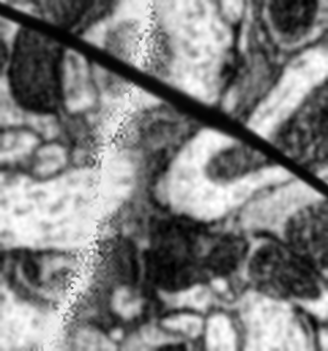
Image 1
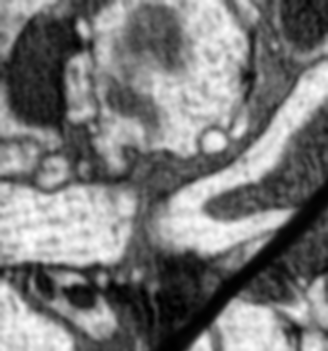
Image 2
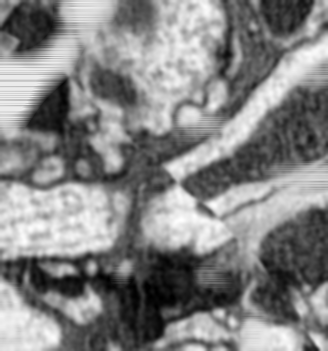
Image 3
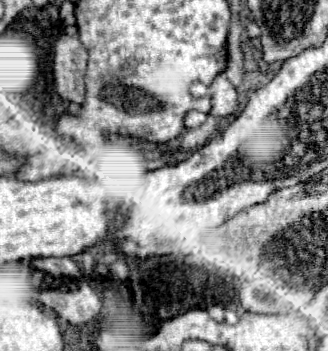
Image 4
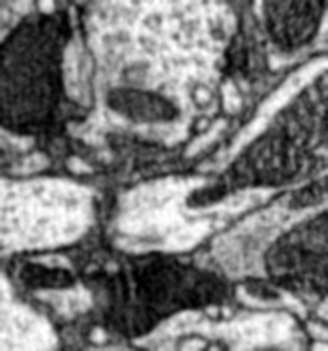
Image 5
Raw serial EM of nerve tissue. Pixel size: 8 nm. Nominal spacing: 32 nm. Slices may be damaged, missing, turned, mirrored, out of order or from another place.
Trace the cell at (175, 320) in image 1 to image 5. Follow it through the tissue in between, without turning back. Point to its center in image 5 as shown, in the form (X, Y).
(191, 348)

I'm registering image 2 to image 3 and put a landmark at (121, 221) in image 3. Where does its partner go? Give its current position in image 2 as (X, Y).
(126, 227)

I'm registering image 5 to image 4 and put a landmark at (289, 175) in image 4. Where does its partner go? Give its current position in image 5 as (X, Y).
(295, 180)

